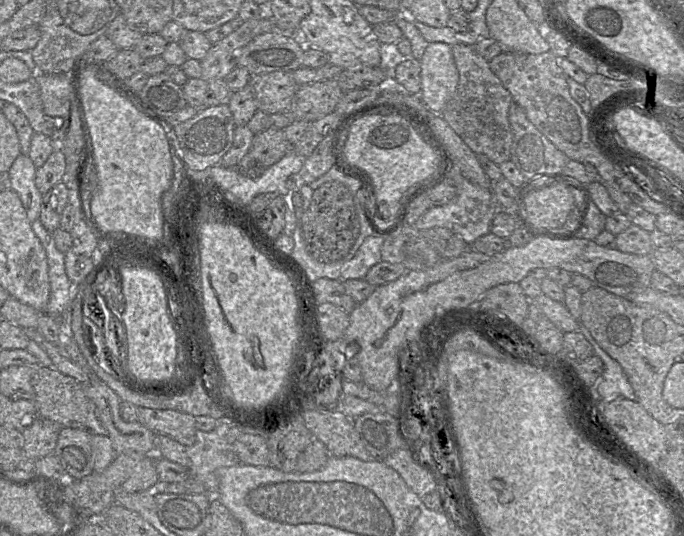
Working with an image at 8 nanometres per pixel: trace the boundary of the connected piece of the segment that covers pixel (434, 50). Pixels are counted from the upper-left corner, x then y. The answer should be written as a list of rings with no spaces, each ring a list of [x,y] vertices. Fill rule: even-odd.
[[[443,42],[429,43],[420,64],[420,98],[431,111],[441,114],[459,82],[452,46]]]

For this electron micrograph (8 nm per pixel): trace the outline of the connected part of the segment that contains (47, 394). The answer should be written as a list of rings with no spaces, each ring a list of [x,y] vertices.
[[[38,366],[32,376],[37,416],[58,423],[61,427],[79,428],[89,435],[108,435],[97,416],[97,408],[85,393],[85,385],[61,373],[53,366]]]

